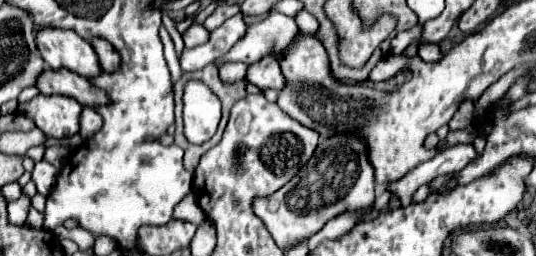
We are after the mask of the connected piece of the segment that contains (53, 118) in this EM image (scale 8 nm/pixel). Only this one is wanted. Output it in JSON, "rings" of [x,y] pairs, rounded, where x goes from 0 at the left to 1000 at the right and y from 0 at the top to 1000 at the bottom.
{"rings":[[[71,367],[56,398],[34,406],[34,438],[52,453],[90,539],[119,539],[146,516],[153,414],[131,375]]]}

